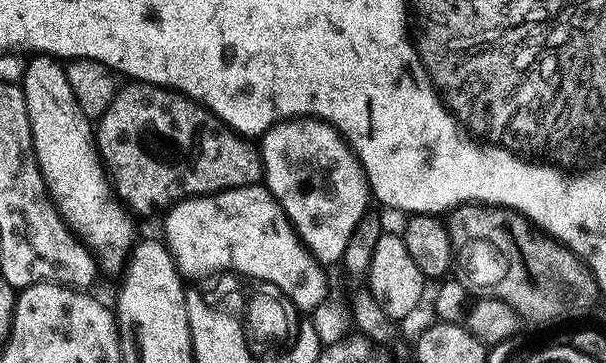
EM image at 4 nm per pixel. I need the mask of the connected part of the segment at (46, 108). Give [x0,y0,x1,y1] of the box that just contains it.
[20,53,135,275]

